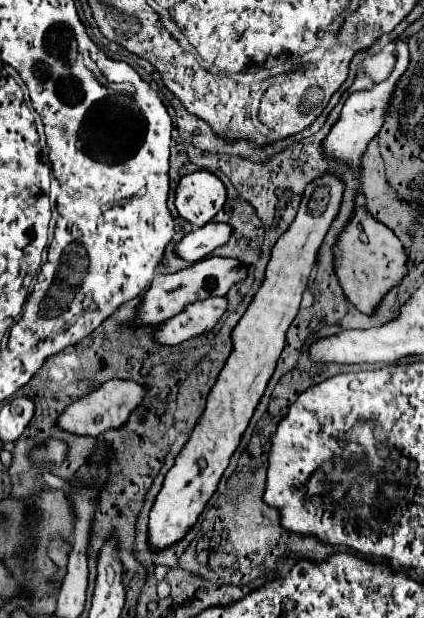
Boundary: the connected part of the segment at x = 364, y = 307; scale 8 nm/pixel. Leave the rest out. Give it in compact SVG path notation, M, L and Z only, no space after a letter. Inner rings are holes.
M358 193L354 203L354 215L346 223L334 245L334 271L348 301L358 311L372 313L378 299L384 297L386 291L402 279L402 273L406 273L406 251L394 231L368 213L364 193Z

